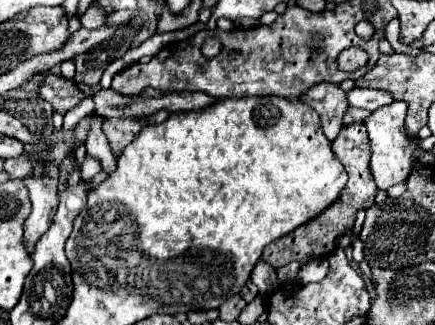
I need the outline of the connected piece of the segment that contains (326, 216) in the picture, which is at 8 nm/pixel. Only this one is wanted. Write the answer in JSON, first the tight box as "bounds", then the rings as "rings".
{"bounds":[262,124,378,268],"rings":[[[364,124],[344,126],[340,130],[340,134],[336,136],[336,140],[332,140],[332,150],[334,150],[334,154],[338,156],[338,160],[344,164],[344,168],[348,172],[348,182],[346,182],[340,198],[336,202],[332,202],[316,218],[312,218],[306,224],[298,226],[296,230],[292,230],[290,234],[282,236],[280,240],[274,240],[272,244],[268,244],[264,248],[262,260],[268,262],[270,266],[280,268],[280,266],[286,266],[286,264],[290,264],[294,260],[302,262],[308,256],[318,256],[318,258],[330,256],[330,252],[334,252],[334,248],[336,248],[336,240],[348,228],[354,226],[356,212],[360,208],[370,208],[374,204],[374,196],[376,196],[378,188],[376,188],[376,184],[372,180],[372,174],[370,174],[370,144],[368,144],[368,134],[366,134]]]}

